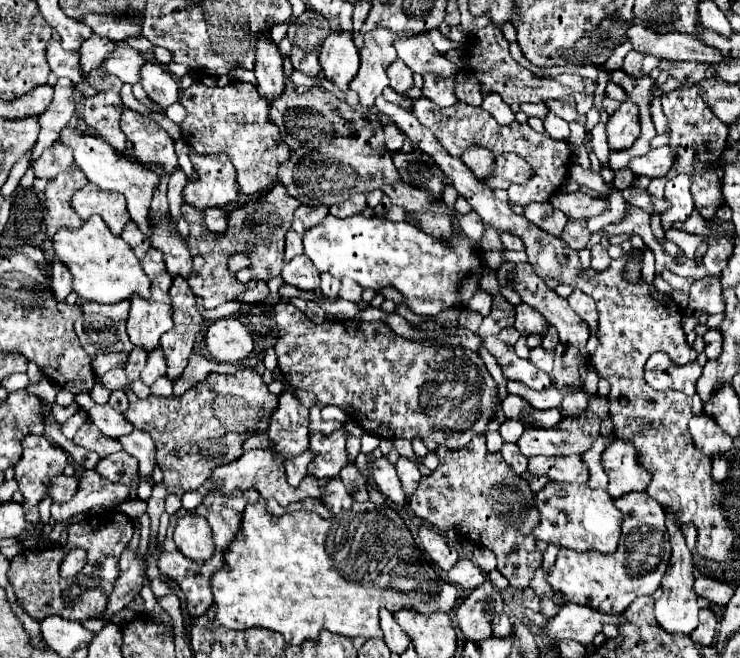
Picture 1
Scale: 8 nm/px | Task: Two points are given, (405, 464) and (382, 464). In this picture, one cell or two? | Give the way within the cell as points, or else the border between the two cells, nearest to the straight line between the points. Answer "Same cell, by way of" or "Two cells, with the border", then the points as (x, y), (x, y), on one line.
Two cells, with the border (394, 463), (399, 480), (403, 485), (406, 497), (408, 497)

